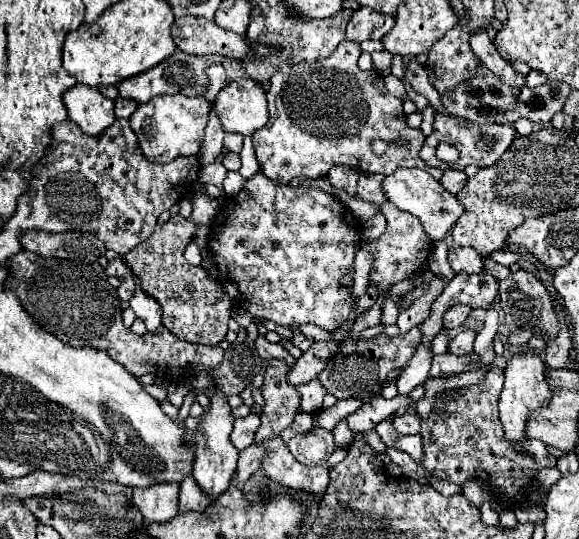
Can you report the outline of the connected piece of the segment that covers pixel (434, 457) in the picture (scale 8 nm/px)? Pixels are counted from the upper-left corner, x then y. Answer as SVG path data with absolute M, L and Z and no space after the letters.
M494 367L486 379L478 385L462 387L460 395L448 403L442 403L436 395L434 411L422 421L424 439L424 461L422 467L438 479L450 483L464 483L470 477L478 477L488 483L488 489L502 499L512 499L518 493L532 491L532 475L542 467L554 467L556 457L546 451L546 445L538 439L528 439L522 443L522 453L510 445L504 437L504 429L498 421L498 397L502 393L502 371Z

